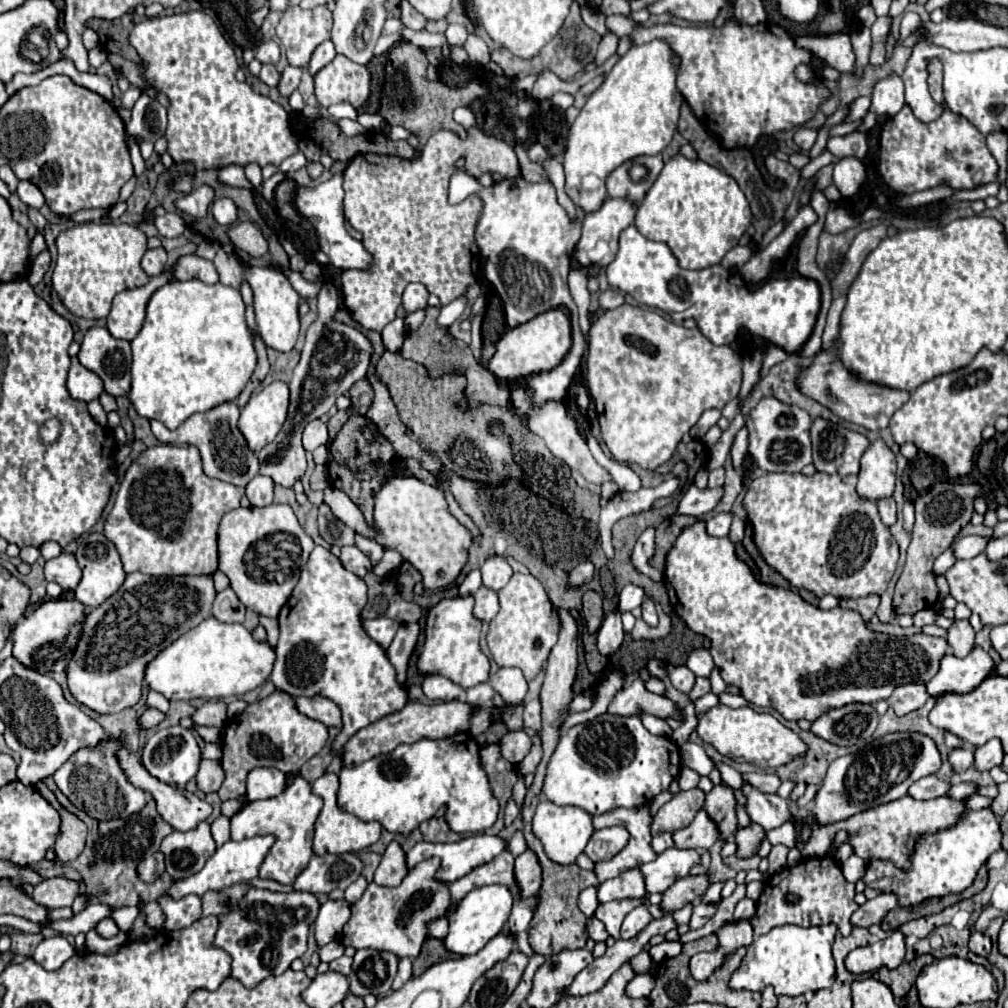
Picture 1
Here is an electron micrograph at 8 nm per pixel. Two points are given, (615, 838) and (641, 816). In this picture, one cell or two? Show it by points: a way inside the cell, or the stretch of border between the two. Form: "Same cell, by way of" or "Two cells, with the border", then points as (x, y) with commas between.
Two cells, with the border (592, 864), (610, 860), (628, 844), (630, 834), (624, 826), (609, 826)

